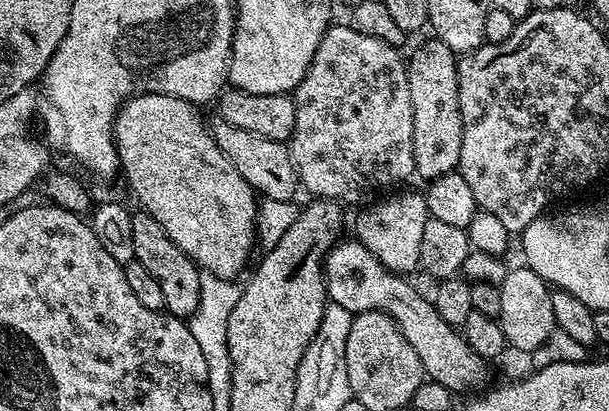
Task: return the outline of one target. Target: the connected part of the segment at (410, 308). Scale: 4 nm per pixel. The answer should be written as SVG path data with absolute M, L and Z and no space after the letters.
M357 238L346 239L339 239L326 255L324 275L329 303L344 306L344 310L352 314L360 312L388 314L398 323L400 334L408 338L408 346L416 350L423 373L429 379L440 382L440 386L444 386L449 392L474 394L485 389L491 383L491 365L483 356L470 349L468 342L455 325L440 318L440 314L434 308L433 299L429 295L421 296L406 281L409 279L405 275L391 272L383 266Z

